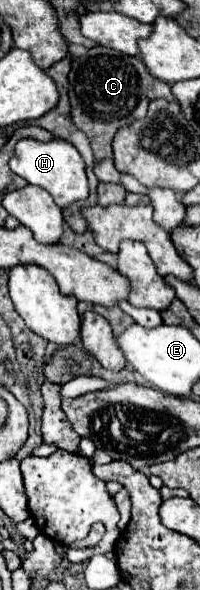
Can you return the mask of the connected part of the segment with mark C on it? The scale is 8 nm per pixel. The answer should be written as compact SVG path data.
M92 47L86 55L74 57L68 81L74 125L88 135L96 161L112 157L112 139L116 131L128 123L128 113L138 105L138 99L174 99L170 85L152 77L138 57L108 47Z

